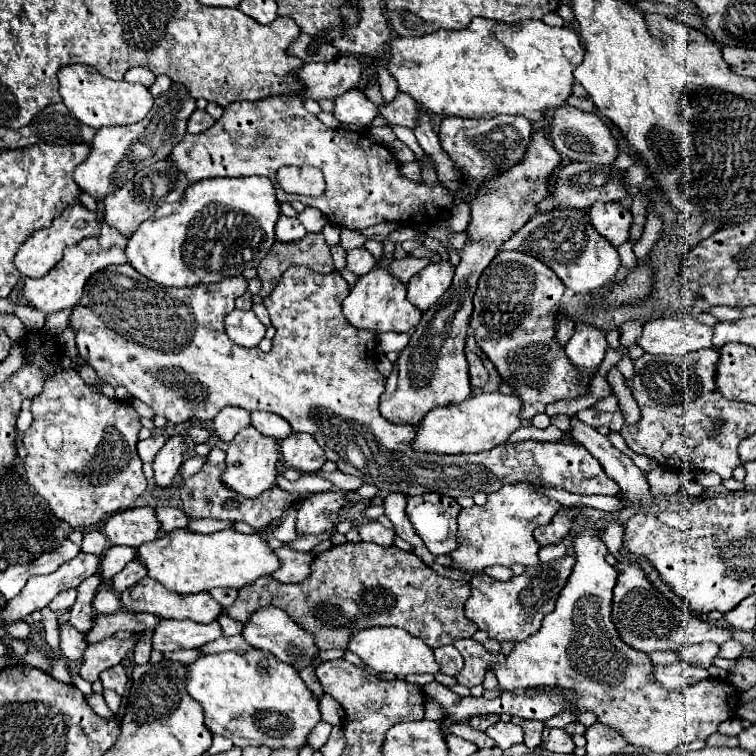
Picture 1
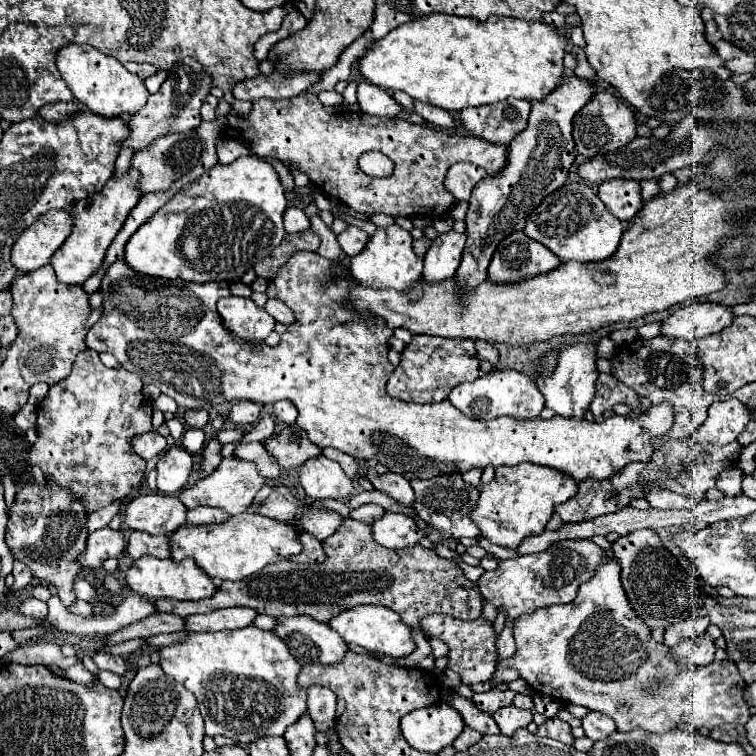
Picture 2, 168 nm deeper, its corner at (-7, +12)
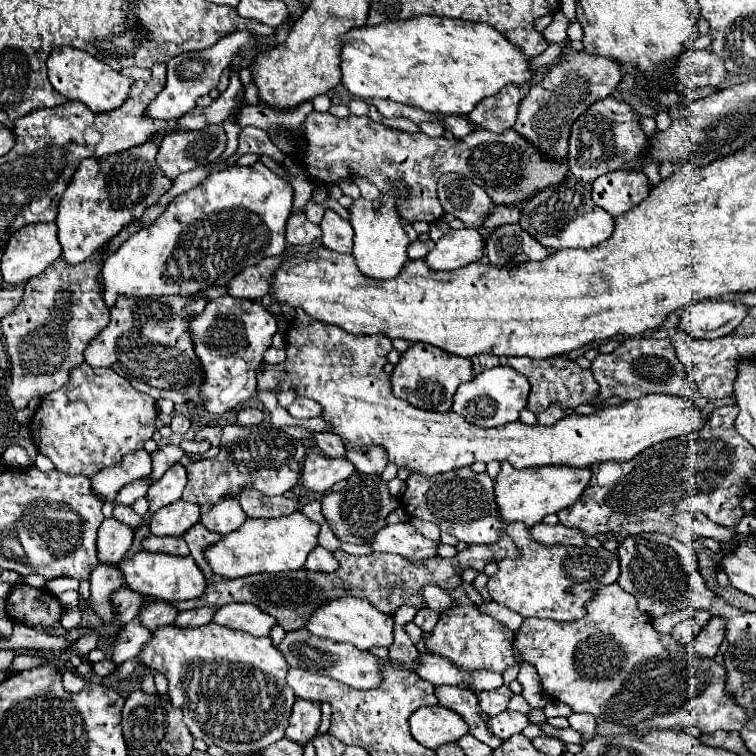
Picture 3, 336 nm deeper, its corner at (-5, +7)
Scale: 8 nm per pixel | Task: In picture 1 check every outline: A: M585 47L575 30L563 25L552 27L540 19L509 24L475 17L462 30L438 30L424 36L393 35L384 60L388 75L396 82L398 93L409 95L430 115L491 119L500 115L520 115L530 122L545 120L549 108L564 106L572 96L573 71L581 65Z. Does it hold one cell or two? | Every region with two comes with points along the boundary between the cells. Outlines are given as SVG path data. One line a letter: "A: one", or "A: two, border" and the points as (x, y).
A: one

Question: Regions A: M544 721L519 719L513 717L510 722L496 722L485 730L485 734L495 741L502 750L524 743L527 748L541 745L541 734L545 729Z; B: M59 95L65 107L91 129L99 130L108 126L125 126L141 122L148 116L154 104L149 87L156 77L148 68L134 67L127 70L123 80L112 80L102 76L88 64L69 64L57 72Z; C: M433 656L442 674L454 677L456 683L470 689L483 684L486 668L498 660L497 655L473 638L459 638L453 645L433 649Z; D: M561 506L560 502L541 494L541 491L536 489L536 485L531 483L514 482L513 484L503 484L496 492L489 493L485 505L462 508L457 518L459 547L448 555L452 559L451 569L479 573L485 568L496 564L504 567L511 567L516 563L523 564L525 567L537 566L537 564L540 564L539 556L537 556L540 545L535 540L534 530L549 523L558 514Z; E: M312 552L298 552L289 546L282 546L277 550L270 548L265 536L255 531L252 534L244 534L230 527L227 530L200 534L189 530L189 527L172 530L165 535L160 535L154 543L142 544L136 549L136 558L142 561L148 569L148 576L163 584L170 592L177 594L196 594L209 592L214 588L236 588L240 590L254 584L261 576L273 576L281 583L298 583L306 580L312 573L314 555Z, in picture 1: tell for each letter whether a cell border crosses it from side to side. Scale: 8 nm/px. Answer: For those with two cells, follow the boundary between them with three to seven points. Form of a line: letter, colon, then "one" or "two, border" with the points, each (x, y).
A: two, border (511, 721), (522, 729), (524, 742)
B: two, border (123, 80), (130, 83), (138, 83), (148, 89)
C: two, border (454, 645), (463, 661), (462, 668), (454, 677)
D: one
E: two, border (274, 550), (280, 564), (270, 575)

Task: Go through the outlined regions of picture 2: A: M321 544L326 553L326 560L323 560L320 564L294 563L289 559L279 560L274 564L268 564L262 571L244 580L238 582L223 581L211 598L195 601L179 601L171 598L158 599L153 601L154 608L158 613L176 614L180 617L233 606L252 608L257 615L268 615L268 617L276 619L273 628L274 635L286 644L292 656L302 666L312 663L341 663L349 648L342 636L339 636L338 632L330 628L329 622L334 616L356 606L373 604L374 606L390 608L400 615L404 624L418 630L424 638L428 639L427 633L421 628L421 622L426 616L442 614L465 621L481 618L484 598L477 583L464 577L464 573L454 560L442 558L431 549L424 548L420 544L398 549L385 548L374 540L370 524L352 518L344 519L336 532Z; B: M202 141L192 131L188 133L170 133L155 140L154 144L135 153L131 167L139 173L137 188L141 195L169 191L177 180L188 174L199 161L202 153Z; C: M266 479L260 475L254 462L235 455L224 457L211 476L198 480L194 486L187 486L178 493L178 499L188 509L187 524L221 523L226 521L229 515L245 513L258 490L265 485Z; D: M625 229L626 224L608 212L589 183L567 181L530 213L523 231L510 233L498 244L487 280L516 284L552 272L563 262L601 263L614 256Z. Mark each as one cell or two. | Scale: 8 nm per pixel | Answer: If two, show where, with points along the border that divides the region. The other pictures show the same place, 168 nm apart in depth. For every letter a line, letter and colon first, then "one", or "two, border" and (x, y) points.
A: two, border (275, 618), (283, 615), (305, 614), (328, 624)
B: one
C: two, border (188, 511), (198, 505), (206, 504), (221, 507), (229, 514)
D: two, border (522, 231), (545, 245), (561, 262)

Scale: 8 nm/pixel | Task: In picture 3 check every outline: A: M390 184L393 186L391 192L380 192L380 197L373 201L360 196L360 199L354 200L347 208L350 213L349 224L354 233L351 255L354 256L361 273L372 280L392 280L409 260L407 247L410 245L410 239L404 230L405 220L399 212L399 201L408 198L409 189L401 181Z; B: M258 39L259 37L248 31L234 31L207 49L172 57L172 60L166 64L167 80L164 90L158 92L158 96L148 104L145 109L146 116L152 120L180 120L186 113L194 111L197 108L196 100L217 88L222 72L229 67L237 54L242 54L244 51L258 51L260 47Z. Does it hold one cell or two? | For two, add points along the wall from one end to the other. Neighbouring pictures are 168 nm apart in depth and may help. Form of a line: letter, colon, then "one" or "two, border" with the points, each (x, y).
A: one
B: one

